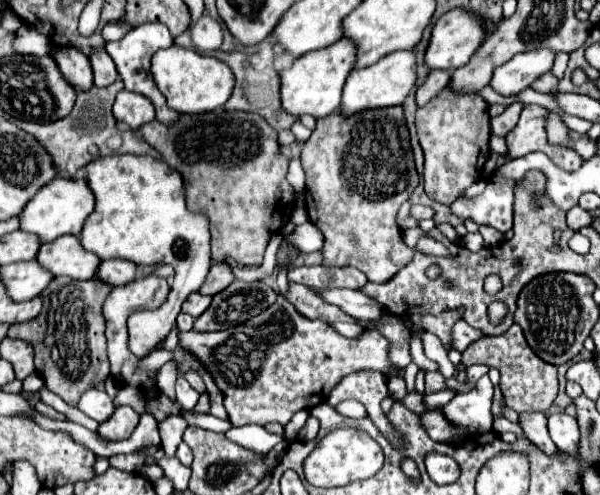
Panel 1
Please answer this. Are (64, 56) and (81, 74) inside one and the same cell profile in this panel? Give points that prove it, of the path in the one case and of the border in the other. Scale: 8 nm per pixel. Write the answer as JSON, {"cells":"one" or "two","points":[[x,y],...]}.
{"cells":"one","points":[[74,70]]}

